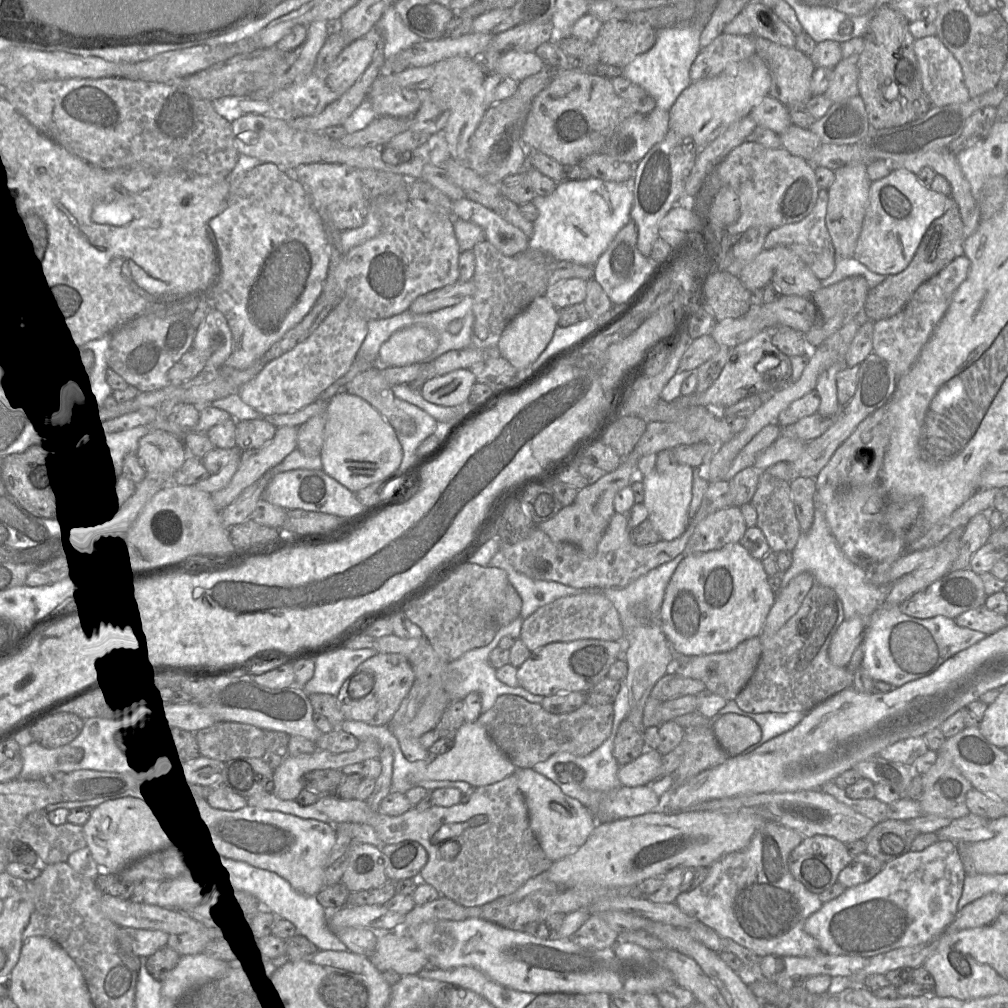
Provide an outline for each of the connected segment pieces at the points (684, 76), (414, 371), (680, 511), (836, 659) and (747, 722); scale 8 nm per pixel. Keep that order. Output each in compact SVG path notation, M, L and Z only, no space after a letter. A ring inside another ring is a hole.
M707 20L659 29L654 46L626 64L621 76L648 92L655 99L656 107L669 111L678 96L691 83L691 65L701 49L700 36Z
M377 360L374 367L356 375L352 381L341 387L340 392L338 393L346 393L353 396L356 395L366 400L392 425L397 436L398 434L409 436L415 433L415 422L408 414L395 405L395 396L393 394L392 386L413 383L416 380L421 367L422 363L415 363L401 367L388 367Z
M679 464L672 472L659 472L654 469L642 477L644 500L648 511L648 519L663 540L675 540L687 529L690 522L689 507L692 501L694 468L687 464Z
M869 616L845 619L834 634L829 647L829 658L838 667L846 667L853 652L861 645Z
M737 713L715 718L711 723L713 733L729 756L739 755L758 742L762 732L755 720Z

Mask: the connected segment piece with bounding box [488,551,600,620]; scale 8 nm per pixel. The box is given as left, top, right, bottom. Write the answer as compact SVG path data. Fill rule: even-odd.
M500 551L491 558L488 566L501 568L506 572L509 583L516 589L522 600L520 616L523 620L538 608L558 598L600 591L598 589L575 588L553 580L530 578L515 570Z

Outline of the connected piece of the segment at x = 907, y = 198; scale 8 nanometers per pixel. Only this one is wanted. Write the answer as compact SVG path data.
M899 168L886 177L871 182L869 202L854 258L870 271L891 276L905 270L912 261L930 224L941 217L949 204L949 196L922 185L916 174Z

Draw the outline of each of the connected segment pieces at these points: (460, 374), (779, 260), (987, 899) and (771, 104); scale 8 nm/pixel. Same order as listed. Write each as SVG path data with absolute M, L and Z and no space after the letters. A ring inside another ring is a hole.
M459 368L426 381L421 386L421 394L433 404L456 406L468 400L475 382L470 368Z
M782 245L763 249L743 267L739 279L750 292L772 284L779 289L782 295L809 296L822 288L821 280L815 276L811 269L793 251Z
M990 893L969 903L958 911L946 932L981 927L993 922L1003 913L1003 901L1003 895Z
M767 95L753 107L750 116L757 126L768 128L781 134L792 124L788 107Z

